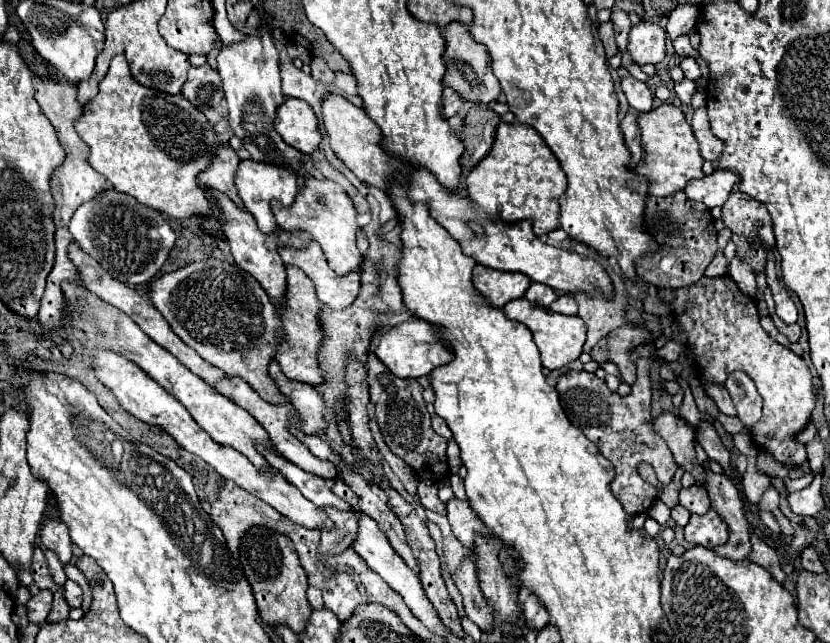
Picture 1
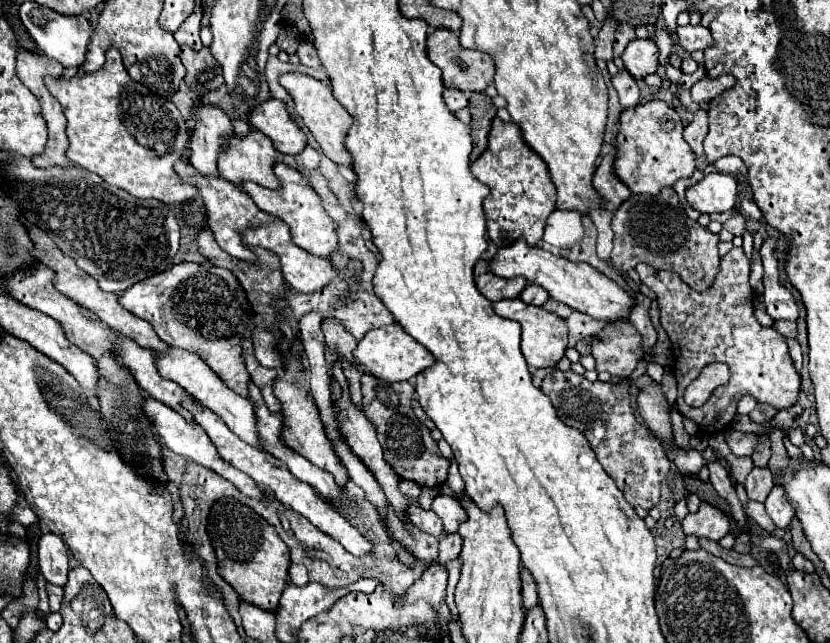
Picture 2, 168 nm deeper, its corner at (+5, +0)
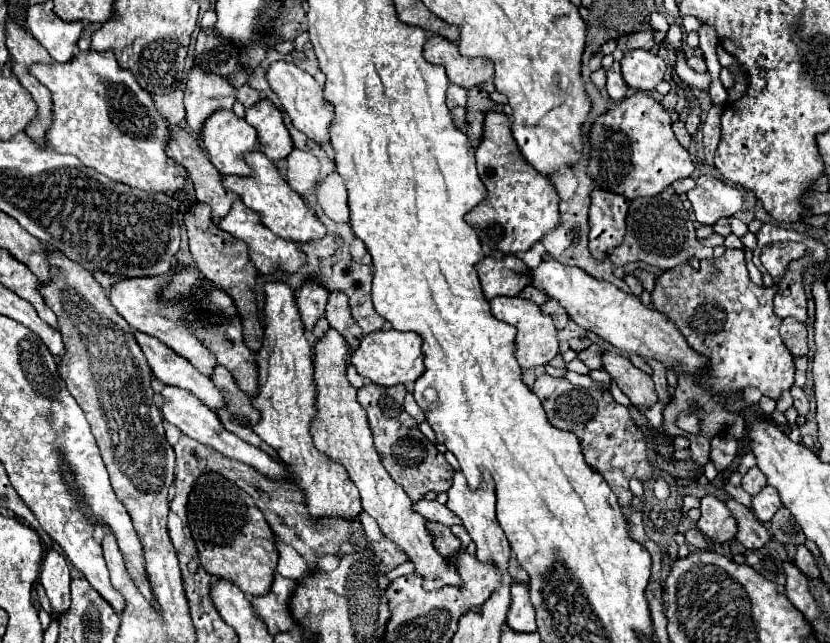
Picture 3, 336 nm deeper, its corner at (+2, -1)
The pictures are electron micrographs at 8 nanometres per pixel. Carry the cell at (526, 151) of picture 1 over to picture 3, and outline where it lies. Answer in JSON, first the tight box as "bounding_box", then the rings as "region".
{"bounding_box":[465,112,559,254],"region":[[[489,112],[485,116],[485,134],[475,150],[475,158],[479,176],[489,194],[465,216],[465,220],[477,228],[485,246],[505,254],[527,252],[559,220],[559,196],[555,188],[521,156],[519,146],[511,136],[511,122],[503,112]]]}

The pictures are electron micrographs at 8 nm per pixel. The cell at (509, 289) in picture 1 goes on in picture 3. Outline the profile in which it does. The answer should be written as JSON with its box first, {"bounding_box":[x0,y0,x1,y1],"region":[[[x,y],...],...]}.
{"bounding_box":[477,252,531,298],"region":[[[493,252],[477,264],[477,274],[485,292],[485,298],[517,296],[531,280],[525,276],[527,266],[513,254]]]}

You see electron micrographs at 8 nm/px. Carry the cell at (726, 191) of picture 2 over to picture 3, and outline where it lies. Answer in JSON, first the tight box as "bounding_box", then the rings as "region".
{"bounding_box":[687,174,743,224],"region":[[[711,174],[699,176],[697,186],[687,192],[687,198],[701,224],[715,224],[719,218],[733,216],[743,208],[741,190]]]}

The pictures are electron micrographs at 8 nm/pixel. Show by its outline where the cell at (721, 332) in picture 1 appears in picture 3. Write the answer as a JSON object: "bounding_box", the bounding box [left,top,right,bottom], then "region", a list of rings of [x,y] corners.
{"bounding_box":[651,250,795,466],"region":[[[727,250],[721,258],[703,260],[699,270],[683,264],[659,274],[655,280],[655,290],[651,292],[655,308],[679,328],[697,354],[709,360],[708,373],[699,381],[683,373],[681,366],[677,367],[675,396],[663,410],[663,422],[671,436],[683,434],[677,426],[677,416],[681,412],[699,416],[701,432],[687,436],[691,442],[691,456],[699,466],[705,466],[709,458],[709,442],[713,436],[724,432],[724,428],[731,426],[739,416],[727,410],[725,396],[739,396],[745,388],[753,386],[759,388],[763,396],[777,400],[795,382],[793,356],[779,336],[781,318],[773,314],[773,294],[773,288],[759,288],[751,282],[745,266],[745,250]]]}

